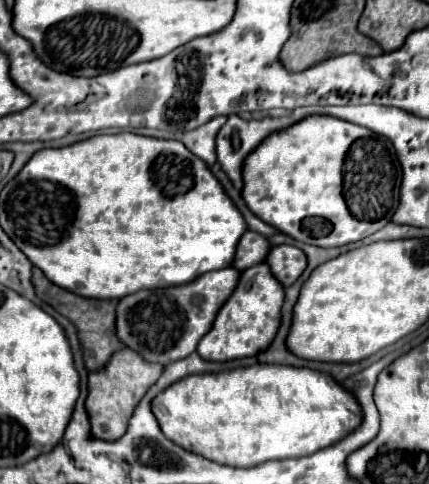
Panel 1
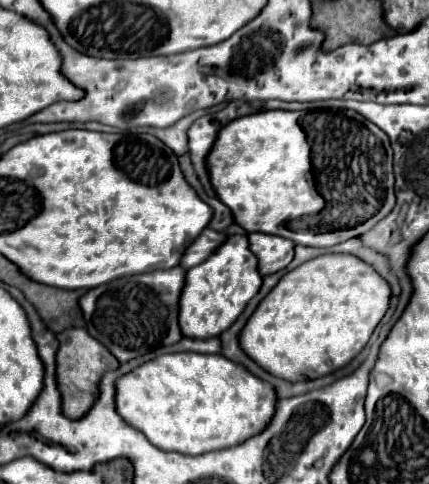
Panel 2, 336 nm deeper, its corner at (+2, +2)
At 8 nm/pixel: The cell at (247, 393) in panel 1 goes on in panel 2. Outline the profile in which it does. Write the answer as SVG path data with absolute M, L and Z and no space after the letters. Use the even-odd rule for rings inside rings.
M161 355L117 381L117 413L155 447L183 455L229 449L263 433L277 411L277 391L223 355Z

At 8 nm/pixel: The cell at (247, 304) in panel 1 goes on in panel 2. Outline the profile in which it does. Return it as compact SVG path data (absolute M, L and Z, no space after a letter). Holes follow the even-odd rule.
M231 235L217 257L209 257L205 265L187 271L185 293L181 295L179 325L181 333L191 339L211 339L227 331L245 311L247 303L257 295L263 279L257 269L257 257L251 253L245 235Z

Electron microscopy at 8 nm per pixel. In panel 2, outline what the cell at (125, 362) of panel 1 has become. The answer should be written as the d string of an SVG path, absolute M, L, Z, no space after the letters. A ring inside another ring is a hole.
M67 329L57 335L57 381L63 395L63 413L71 419L81 419L91 411L99 397L99 383L107 371L119 369L119 361L85 329Z

